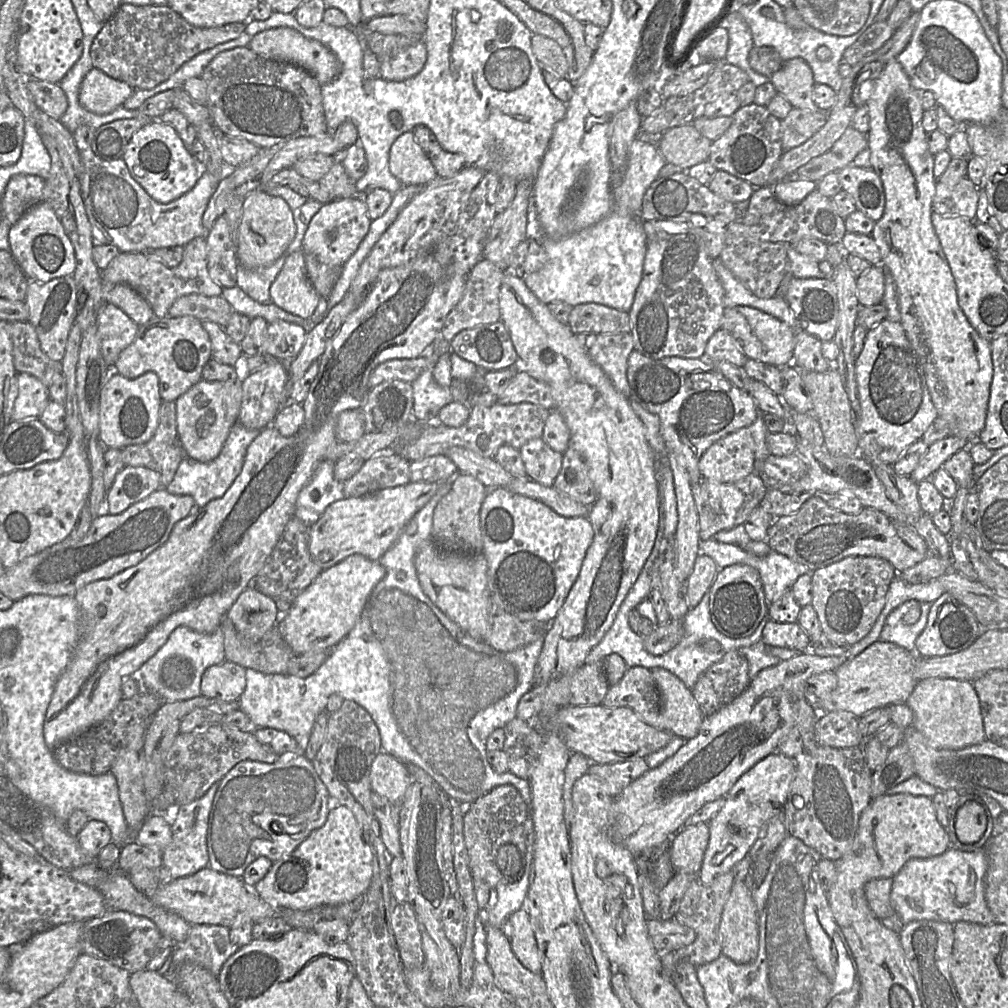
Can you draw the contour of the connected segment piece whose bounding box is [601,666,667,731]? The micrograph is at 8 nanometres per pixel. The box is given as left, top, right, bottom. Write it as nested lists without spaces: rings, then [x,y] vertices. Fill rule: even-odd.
[[[628,668],[617,684],[609,686],[601,705],[607,708],[628,707],[649,726],[667,731],[660,694],[647,668]]]

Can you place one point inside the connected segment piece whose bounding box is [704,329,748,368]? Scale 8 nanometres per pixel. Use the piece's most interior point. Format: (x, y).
(721, 346)

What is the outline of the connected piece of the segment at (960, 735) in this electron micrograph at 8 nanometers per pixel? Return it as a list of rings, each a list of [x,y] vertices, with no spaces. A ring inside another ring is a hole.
[[[952,678],[918,681],[905,704],[914,715],[912,728],[921,733],[933,748],[957,750],[986,739],[980,702],[972,682]]]

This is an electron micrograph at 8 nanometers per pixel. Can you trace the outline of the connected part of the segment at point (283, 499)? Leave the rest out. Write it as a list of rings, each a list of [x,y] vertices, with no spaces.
[[[422,256],[406,265],[382,270],[364,300],[346,318],[339,331],[328,342],[319,360],[319,370],[311,384],[308,396],[301,404],[305,414],[303,424],[299,430],[290,437],[284,437],[274,426],[268,426],[262,429],[258,436],[248,446],[241,472],[223,496],[211,500],[203,507],[197,507],[190,515],[178,521],[174,525],[167,541],[135,566],[129,567],[111,578],[89,583],[74,594],[74,598],[79,606],[78,640],[68,666],[59,676],[55,684],[45,714],[43,734],[46,745],[50,750],[54,750],[65,741],[101,723],[123,699],[121,692],[122,682],[130,676],[137,676],[140,667],[165,644],[170,634],[177,627],[186,626],[204,634],[213,633],[221,627],[222,620],[232,604],[248,586],[252,585],[254,577],[261,570],[281,538],[286,524],[295,513],[299,492],[309,482],[318,464],[322,460],[326,460],[325,453],[327,449],[337,440],[335,429],[339,415],[346,410],[362,408],[371,390],[368,385],[369,377],[378,365],[392,359],[418,358],[436,338],[441,336],[441,330],[447,315],[462,298],[466,277],[467,275],[447,274],[441,265],[431,256]]]

